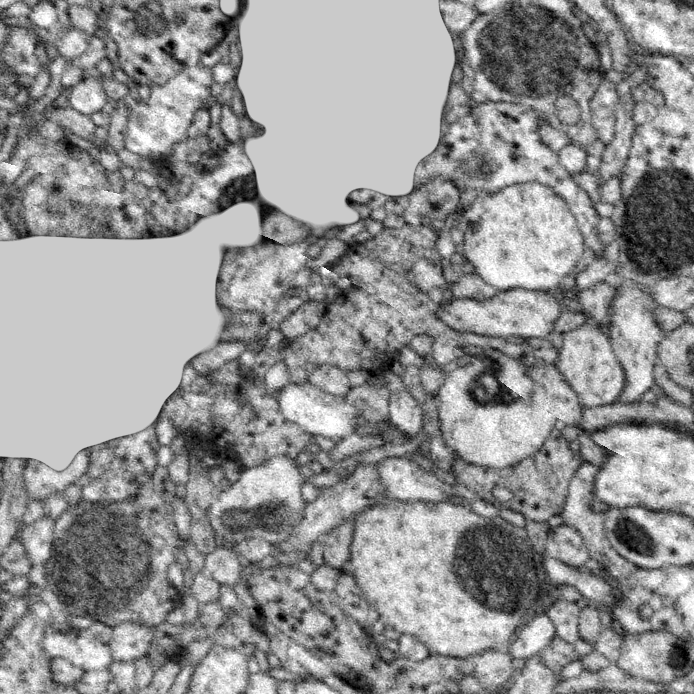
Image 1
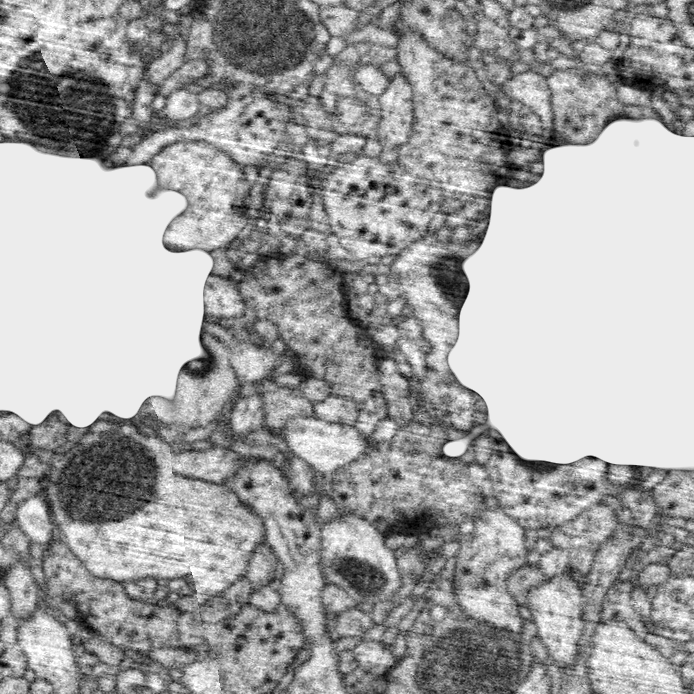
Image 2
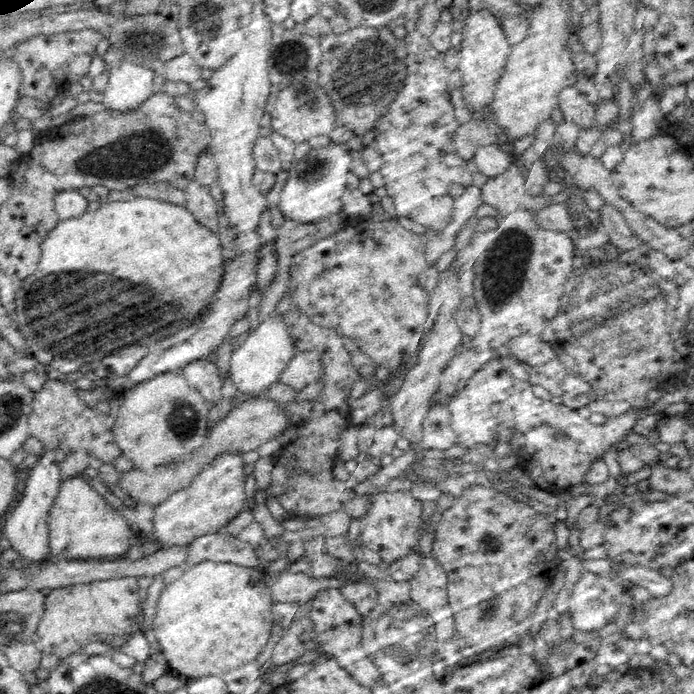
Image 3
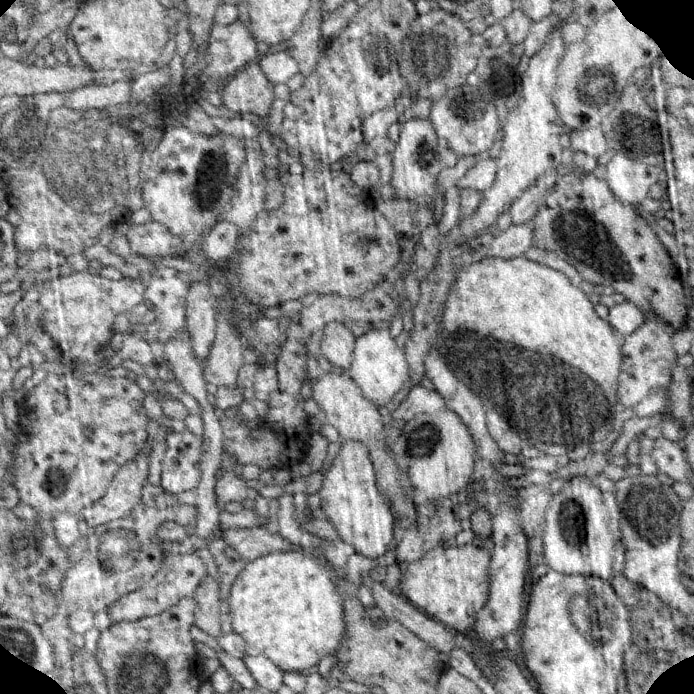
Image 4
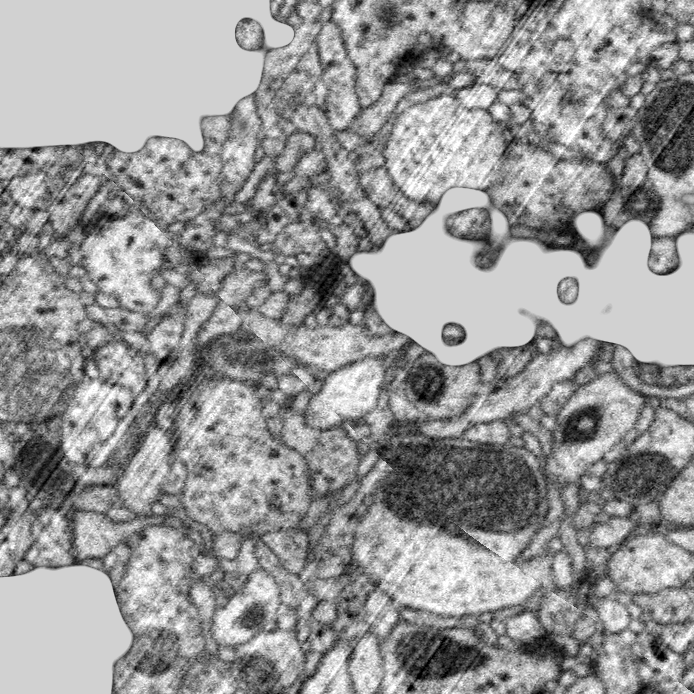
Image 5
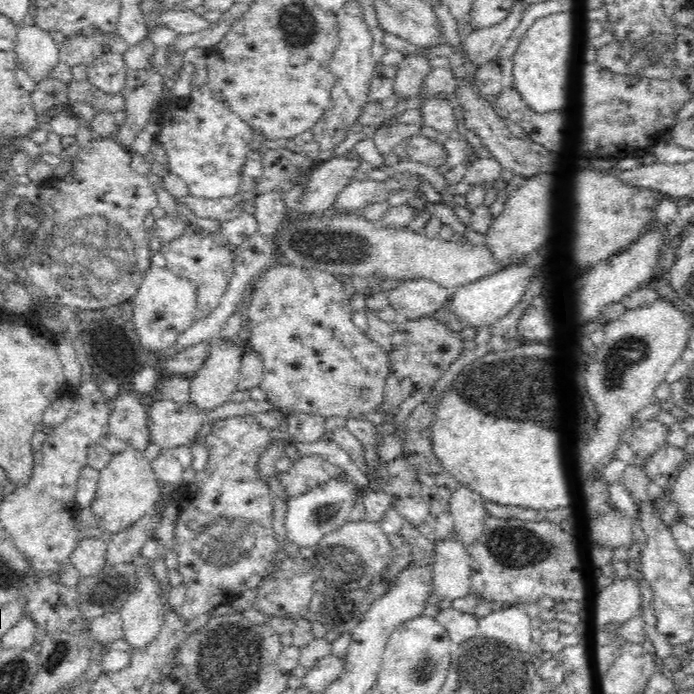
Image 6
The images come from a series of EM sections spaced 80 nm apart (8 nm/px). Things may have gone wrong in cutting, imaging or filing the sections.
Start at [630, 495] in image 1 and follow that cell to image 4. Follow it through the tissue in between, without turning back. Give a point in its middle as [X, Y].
[579, 629]

